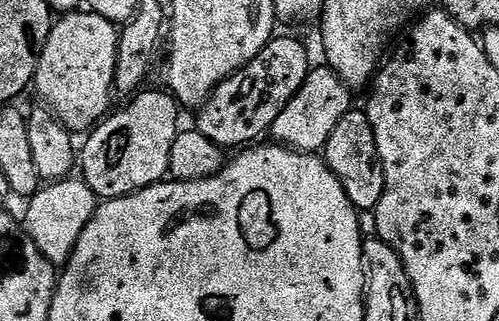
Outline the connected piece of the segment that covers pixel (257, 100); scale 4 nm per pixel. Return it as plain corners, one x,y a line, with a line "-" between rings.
273,36
272,40
266,43
266,47
262,47
262,51
253,61
242,66
237,73
230,74
208,96
208,101
201,105
195,114
195,117
197,116
196,125
194,125
195,132
206,135
206,139
210,139
215,145
232,151
237,147
248,147
259,142
263,138
260,136
263,133
265,136
271,130
274,119
278,119
278,115
282,115
282,111
286,111
286,103
290,103
294,99
294,95
298,95
302,83
306,83
308,74
314,68
314,62
312,62
311,55
308,54
307,47
298,38
280,36

